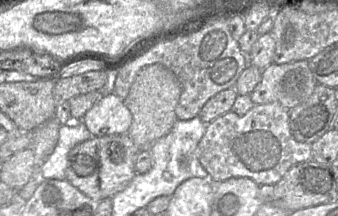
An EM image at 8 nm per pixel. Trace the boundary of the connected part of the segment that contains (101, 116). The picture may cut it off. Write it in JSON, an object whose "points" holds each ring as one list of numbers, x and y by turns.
{"points":[[110,93,99,100,83,117,94,137,127,134,133,117,124,100]]}

